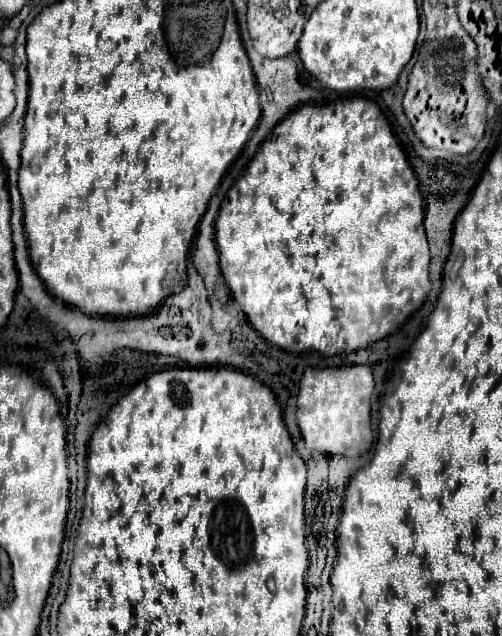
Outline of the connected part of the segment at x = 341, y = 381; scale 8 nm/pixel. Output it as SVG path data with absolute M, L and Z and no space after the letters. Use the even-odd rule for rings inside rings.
M367 364L341 368L307 368L297 394L297 424L305 448L323 454L359 456L371 448L371 394L373 374Z

